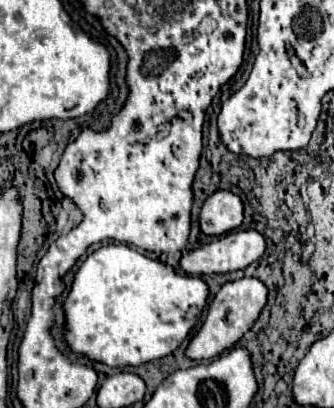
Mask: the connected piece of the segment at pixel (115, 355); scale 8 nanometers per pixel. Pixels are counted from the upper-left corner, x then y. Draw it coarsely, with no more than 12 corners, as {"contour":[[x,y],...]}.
{"contour":[[108,244],[64,300],[92,362],[172,354],[208,298],[198,276]]}

